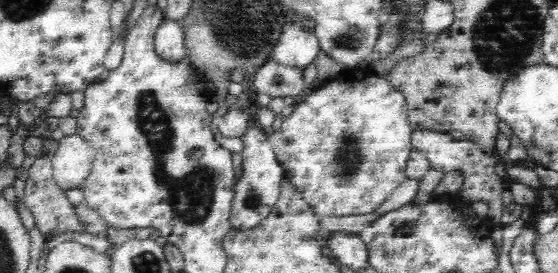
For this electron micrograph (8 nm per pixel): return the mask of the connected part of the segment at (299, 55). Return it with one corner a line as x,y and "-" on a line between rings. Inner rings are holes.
290,22
283,27
270,59
288,69
303,72
316,62
320,53
315,33
304,30
298,22

